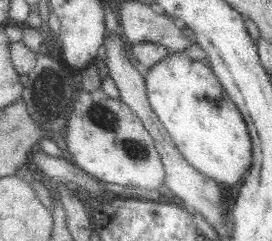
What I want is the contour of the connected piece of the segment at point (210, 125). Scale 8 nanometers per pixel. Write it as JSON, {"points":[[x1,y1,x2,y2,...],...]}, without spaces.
{"points":[[183,50,170,52,148,70,143,70,143,74,151,107,186,161,202,174,216,179,224,190,233,187,239,179,244,178,252,166,252,139,241,112,231,101,212,67,206,61,191,58]]}

